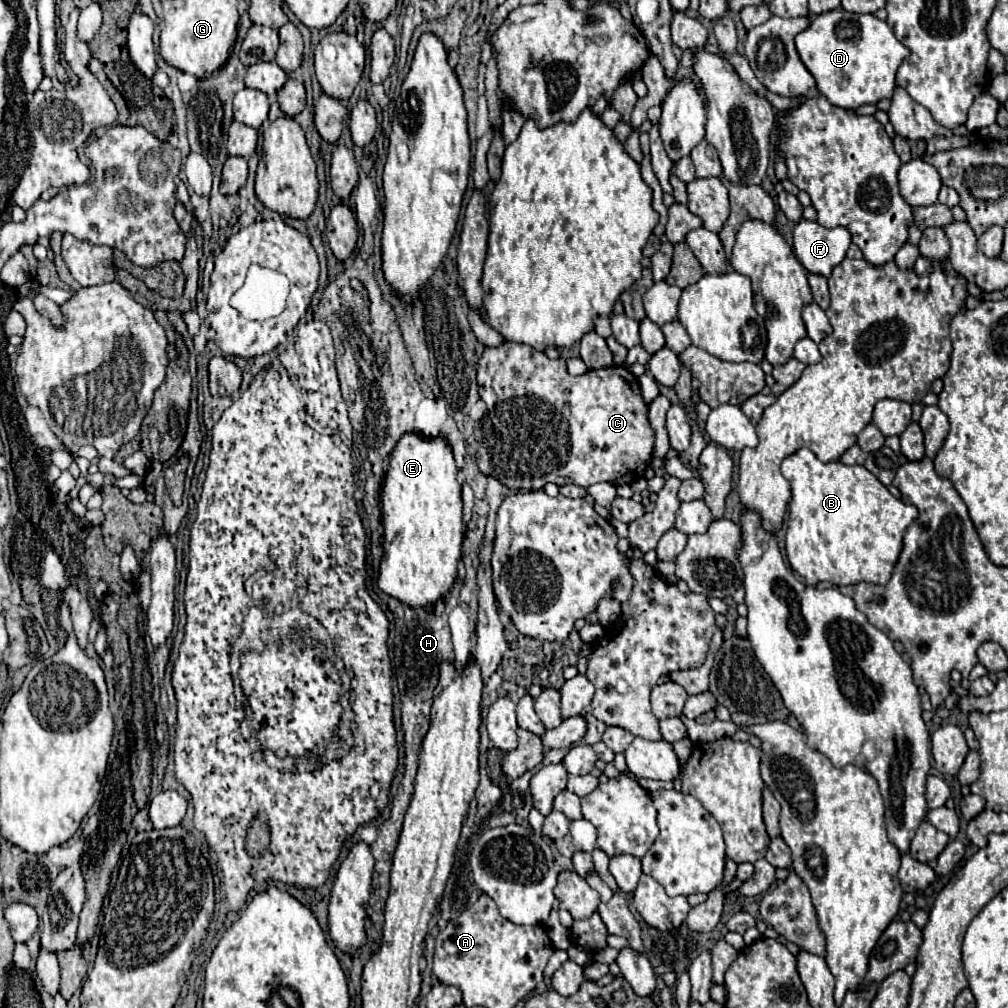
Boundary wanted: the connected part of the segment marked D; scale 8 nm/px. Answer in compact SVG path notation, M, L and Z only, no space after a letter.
M842 8L818 14L810 26L796 36L796 50L814 76L820 94L824 94L830 104L846 110L892 98L896 72L910 56L910 50L896 40L884 20L872 14L852 14Z

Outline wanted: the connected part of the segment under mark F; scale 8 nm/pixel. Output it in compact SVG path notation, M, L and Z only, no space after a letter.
M800 220L794 228L794 254L814 274L828 278L832 268L846 258L850 232L844 226L824 228L812 220Z

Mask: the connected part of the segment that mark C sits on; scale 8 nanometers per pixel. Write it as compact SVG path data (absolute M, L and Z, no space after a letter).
M502 342L496 348L484 348L484 354L476 366L476 374L478 374L480 398L488 406L488 414L482 418L482 442L480 442L482 446L478 448L478 456L476 456L478 468L484 476L498 478L506 488L510 488L510 490L542 490L548 482L554 482L558 486L572 482L582 488L590 488L596 482L610 482L614 486L624 486L624 484L632 484L634 480L642 478L646 468L650 466L652 450L654 450L654 432L650 430L650 424L646 418L648 406L642 400L638 378L628 368L610 366L610 368L602 368L602 370L588 370L582 376L572 376L572 374L568 374L566 362L562 358L550 360L544 352L538 352L532 346L518 346L518 344Z

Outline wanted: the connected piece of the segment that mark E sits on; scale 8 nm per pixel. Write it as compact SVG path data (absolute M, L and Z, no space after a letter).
M406 434L392 450L382 490L384 556L378 586L410 608L430 608L452 590L462 558L462 498L450 446L442 438Z

